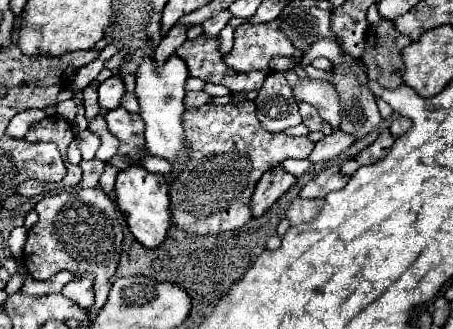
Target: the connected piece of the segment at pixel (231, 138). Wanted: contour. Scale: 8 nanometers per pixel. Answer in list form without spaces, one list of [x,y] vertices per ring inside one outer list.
[[[253,102],[191,108],[183,114],[183,126],[191,156],[187,170],[171,182],[169,198],[173,226],[195,234],[219,234],[245,226],[253,218],[249,204],[259,178],[287,158],[307,158],[315,146],[309,138],[265,132],[255,116]]]

